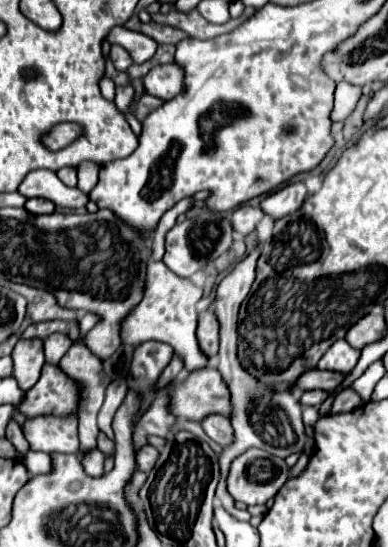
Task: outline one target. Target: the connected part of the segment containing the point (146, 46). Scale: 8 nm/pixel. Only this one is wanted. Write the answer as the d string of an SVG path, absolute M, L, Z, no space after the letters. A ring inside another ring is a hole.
M114 27L108 35L108 43L110 45L116 43L116 45L124 47L130 53L134 63L148 61L154 56L158 47L152 38L142 35L142 33L136 33L136 31L128 31L124 27Z

